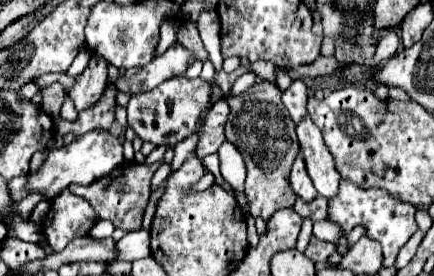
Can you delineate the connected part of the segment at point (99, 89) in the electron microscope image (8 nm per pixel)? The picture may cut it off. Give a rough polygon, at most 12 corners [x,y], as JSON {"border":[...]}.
{"border":[[94,53],[68,91],[76,111],[92,107],[108,85],[106,65]]}

